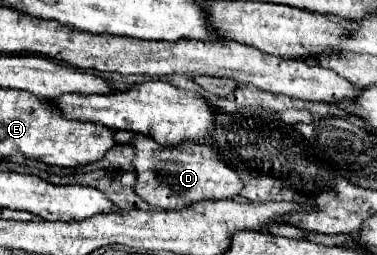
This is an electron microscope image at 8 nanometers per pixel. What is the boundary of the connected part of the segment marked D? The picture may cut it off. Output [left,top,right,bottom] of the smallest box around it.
[134,134,242,210]

